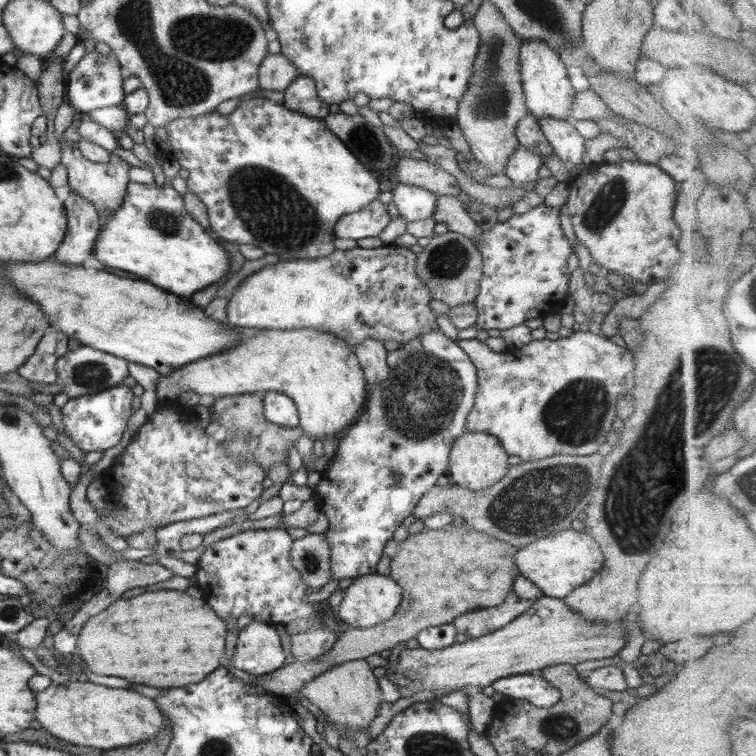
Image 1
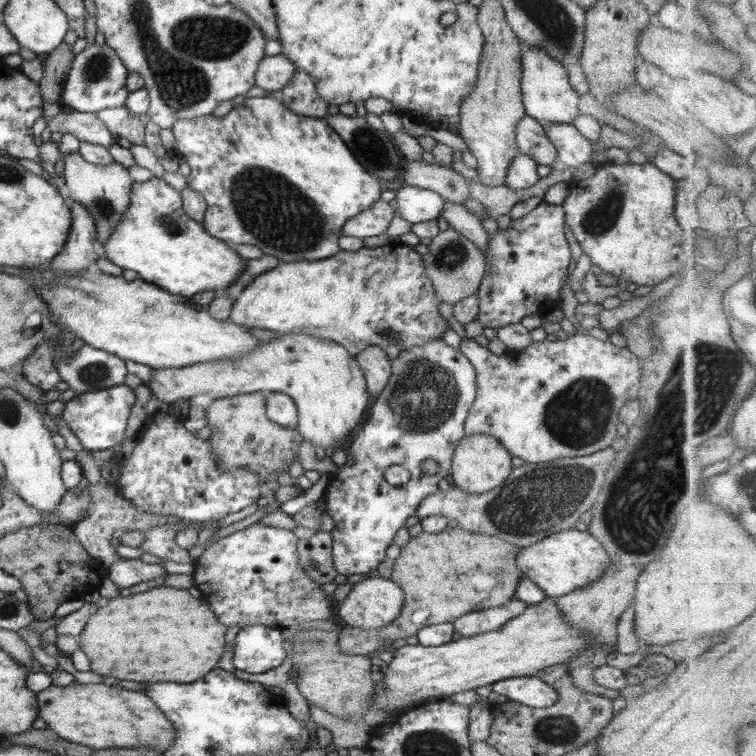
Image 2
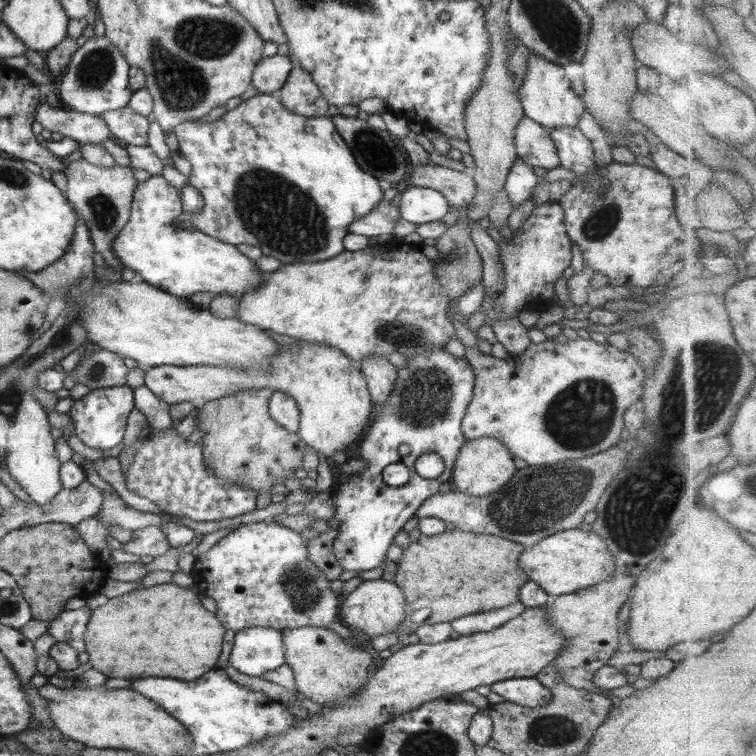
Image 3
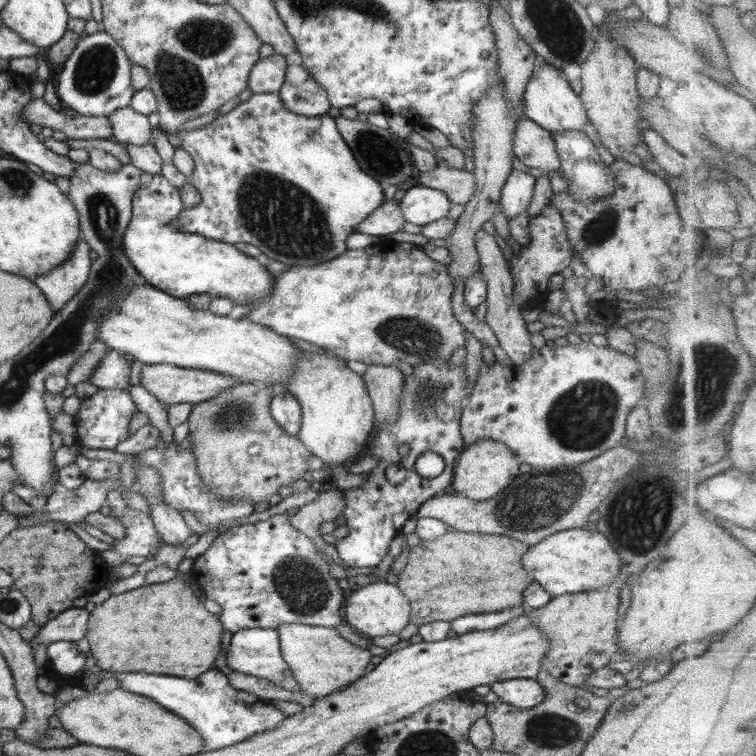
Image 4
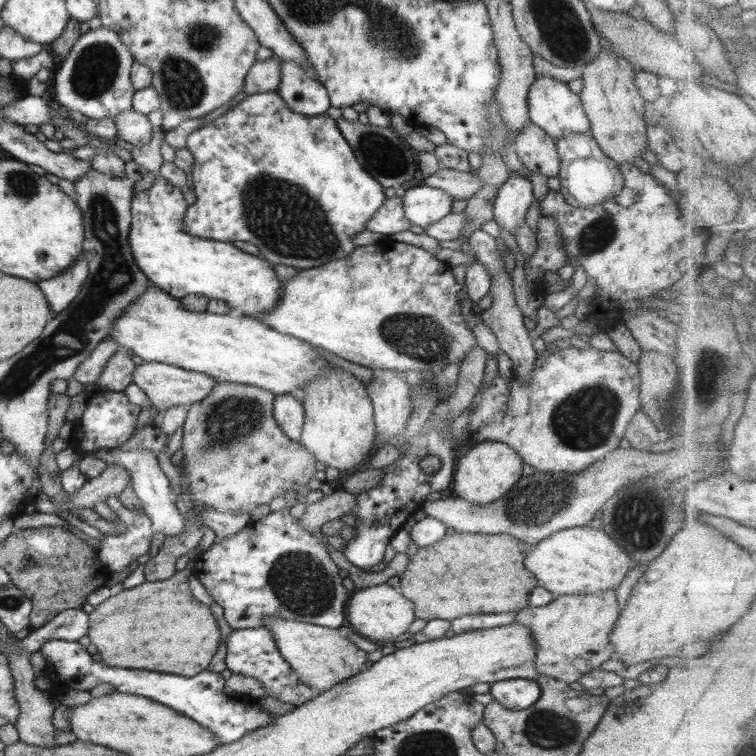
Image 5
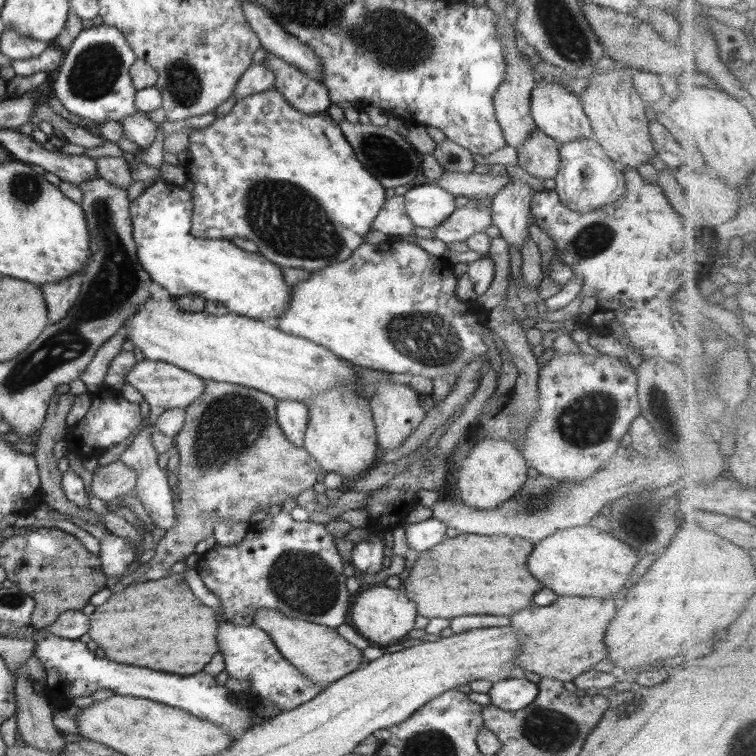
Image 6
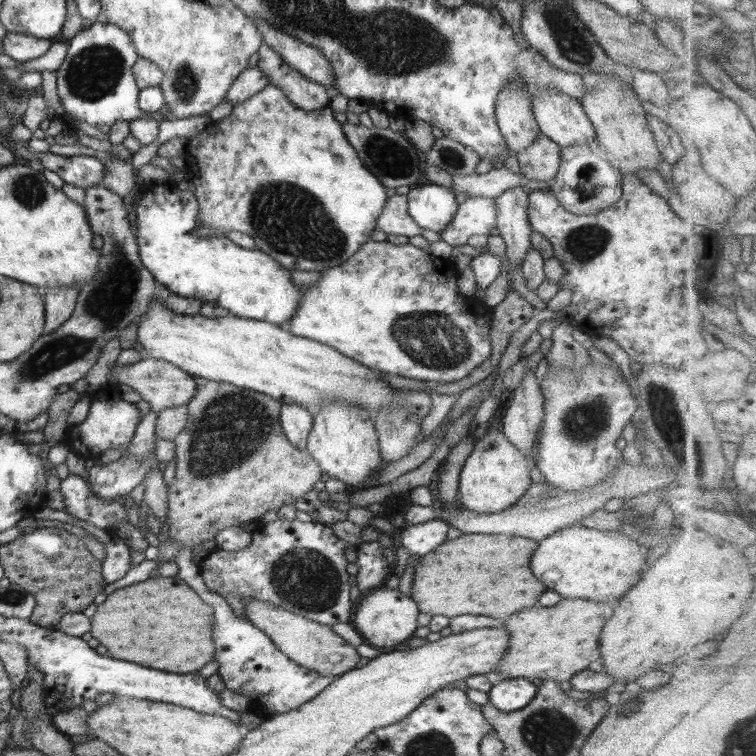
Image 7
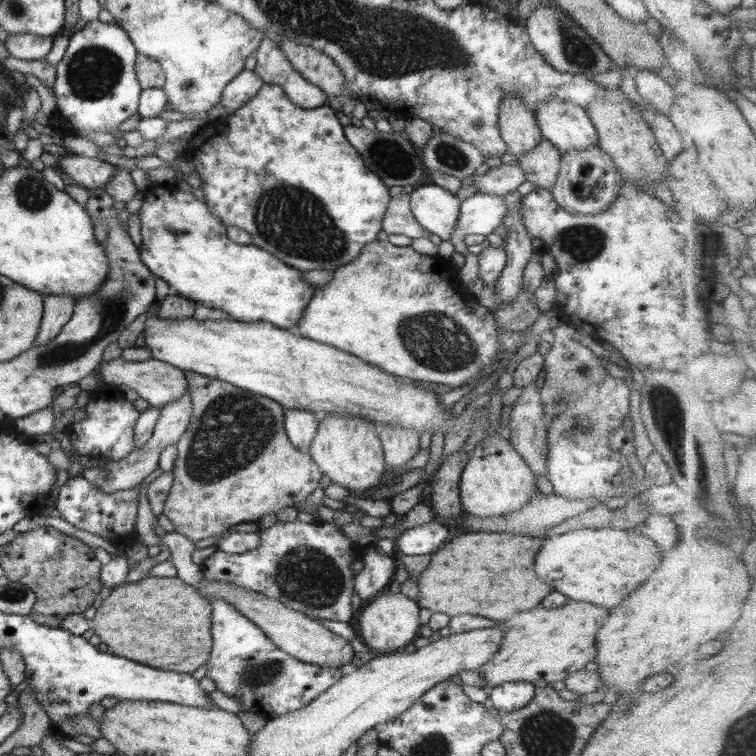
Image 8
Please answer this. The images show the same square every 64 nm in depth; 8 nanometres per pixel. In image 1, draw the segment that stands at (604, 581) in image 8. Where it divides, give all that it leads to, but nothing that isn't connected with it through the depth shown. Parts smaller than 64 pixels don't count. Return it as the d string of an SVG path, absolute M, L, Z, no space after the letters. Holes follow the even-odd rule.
M562 530L519 548L514 554L514 564L520 575L533 582L544 595L563 599L578 586L586 584L604 565L604 552L600 552L594 538L576 530Z

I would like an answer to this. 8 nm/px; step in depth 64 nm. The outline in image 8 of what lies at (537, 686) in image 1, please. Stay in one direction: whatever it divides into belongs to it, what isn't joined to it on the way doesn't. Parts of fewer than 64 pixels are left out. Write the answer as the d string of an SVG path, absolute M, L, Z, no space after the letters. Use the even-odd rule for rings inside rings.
M505 682L487 690L494 708L499 711L512 712L524 708L535 695L535 685L531 682Z

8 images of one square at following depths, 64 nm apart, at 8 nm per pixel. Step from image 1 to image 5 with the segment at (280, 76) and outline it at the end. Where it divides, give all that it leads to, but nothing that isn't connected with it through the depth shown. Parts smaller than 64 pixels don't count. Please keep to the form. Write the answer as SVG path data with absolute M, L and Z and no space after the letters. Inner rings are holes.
M276 55L264 60L257 60L244 78L242 90L248 95L277 92L278 84L280 84L280 64L282 62L283 60Z

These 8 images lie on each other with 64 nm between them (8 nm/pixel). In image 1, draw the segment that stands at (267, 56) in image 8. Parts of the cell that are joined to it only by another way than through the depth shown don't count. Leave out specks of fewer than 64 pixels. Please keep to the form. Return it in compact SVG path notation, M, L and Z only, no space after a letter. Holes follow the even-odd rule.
M298 74L283 93L282 104L294 112L318 119L323 119L330 112L329 104L318 96L315 82L310 76Z

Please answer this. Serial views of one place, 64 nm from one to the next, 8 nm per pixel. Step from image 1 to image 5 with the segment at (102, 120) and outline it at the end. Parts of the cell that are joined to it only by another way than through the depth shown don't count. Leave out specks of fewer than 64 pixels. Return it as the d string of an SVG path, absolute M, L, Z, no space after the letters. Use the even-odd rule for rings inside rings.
M130 109L118 113L113 120L118 128L117 139L125 140L126 143L134 144L137 147L144 146L152 140L153 126L147 115Z

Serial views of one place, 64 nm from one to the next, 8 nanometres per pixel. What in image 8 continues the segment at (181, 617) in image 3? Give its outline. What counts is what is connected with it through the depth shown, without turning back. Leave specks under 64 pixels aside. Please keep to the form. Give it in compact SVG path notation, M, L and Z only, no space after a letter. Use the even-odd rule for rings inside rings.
M147 575L139 581L124 582L114 587L110 595L102 601L102 606L97 609L96 616L91 621L91 628L116 656L126 656L128 660L138 660L140 664L150 664L152 668L191 674L210 658L212 614L212 604L198 593L197 588L186 584L178 577Z

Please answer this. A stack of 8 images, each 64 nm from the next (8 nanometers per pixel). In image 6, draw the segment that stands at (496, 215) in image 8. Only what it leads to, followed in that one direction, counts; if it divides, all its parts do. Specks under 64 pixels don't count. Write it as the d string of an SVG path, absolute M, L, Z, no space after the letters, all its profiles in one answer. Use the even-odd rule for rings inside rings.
M470 199L463 207L456 207L454 212L438 227L434 227L434 238L446 244L450 242L464 242L475 238L476 234L486 232L486 228L493 224L490 206L484 208L478 202Z

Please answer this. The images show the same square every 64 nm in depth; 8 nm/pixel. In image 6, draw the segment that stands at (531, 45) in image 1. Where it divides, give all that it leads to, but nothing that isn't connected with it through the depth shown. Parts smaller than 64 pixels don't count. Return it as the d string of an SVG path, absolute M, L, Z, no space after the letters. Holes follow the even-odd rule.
M552 79L537 82L530 95L530 116L536 127L550 136L559 145L577 140L578 138L591 138L594 135L590 119L583 111L582 101L564 85Z

